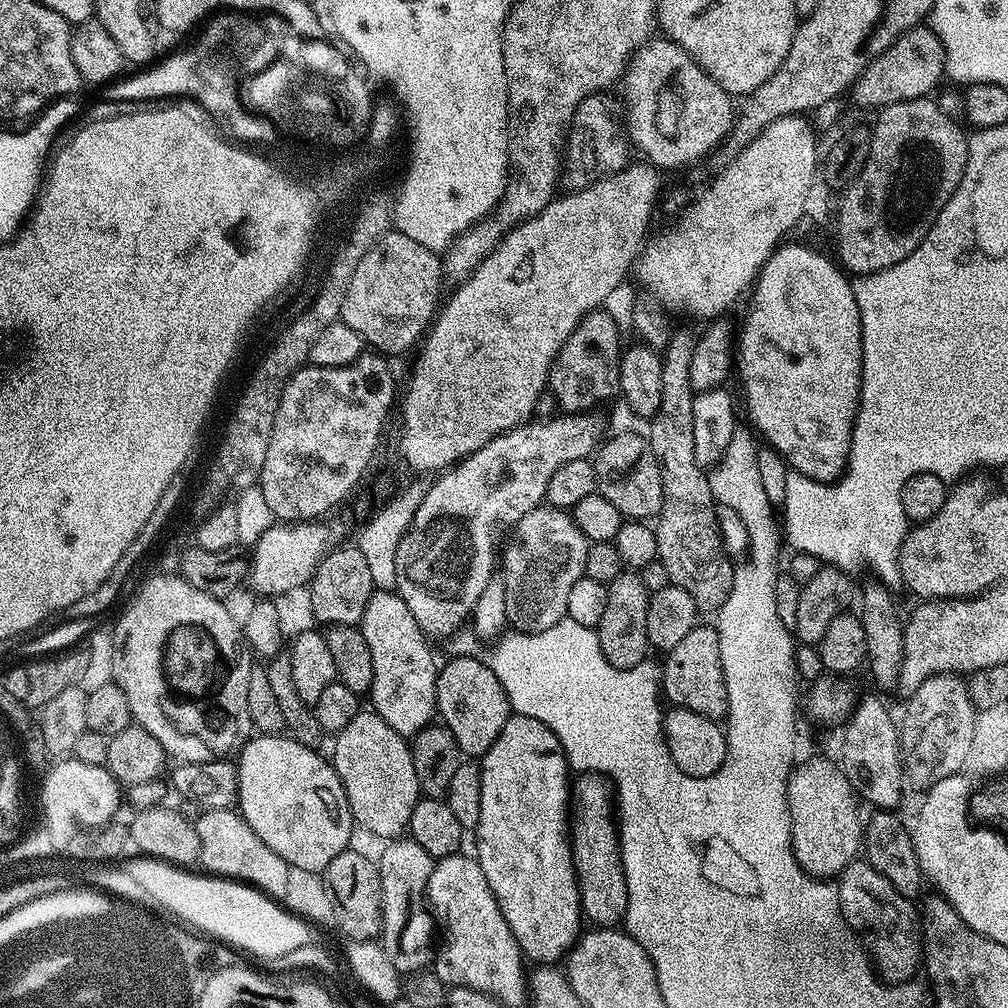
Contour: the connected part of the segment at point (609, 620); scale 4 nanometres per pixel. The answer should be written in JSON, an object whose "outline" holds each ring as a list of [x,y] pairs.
{"outline":[[[626,570],[607,584],[606,611],[596,629],[596,637],[602,646],[606,662],[615,668],[633,668],[649,659],[650,645],[646,634],[646,614],[650,610],[650,593],[642,582],[639,571]]]}

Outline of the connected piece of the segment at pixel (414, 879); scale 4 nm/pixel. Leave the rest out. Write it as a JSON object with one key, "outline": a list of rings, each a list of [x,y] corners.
{"outline":[[[397,838],[391,842],[385,843],[381,848],[384,849],[381,850],[380,856],[378,855],[378,863],[380,865],[380,877],[382,878],[382,914],[384,915],[384,924],[380,927],[380,936],[382,937],[382,943],[386,950],[386,958],[390,958],[390,962],[394,962],[394,966],[401,974],[416,973],[427,969],[434,956],[434,944],[432,948],[434,917],[428,906],[428,883],[430,882],[430,874],[434,867],[434,858],[430,854],[426,854],[426,850],[422,850],[422,846],[418,846],[418,842],[414,842],[411,838]]]}

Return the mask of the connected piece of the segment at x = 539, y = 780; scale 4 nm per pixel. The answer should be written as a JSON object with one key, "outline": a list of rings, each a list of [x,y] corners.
{"outline":[[[513,714],[508,717],[506,726],[502,726],[502,734],[498,734],[494,746],[490,746],[490,750],[479,761],[479,765],[480,777],[482,778],[482,814],[478,826],[474,830],[474,836],[476,836],[475,859],[480,861],[482,874],[486,874],[486,882],[490,882],[490,890],[494,890],[494,898],[518,942],[521,953],[529,961],[536,960],[532,962],[537,965],[555,965],[567,957],[568,949],[576,943],[582,932],[582,927],[580,928],[580,920],[582,921],[580,891],[576,881],[576,871],[572,861],[572,845],[570,843],[570,769],[568,760],[564,757],[560,740],[554,734],[554,730],[550,730],[550,726],[538,722],[538,718]]]}

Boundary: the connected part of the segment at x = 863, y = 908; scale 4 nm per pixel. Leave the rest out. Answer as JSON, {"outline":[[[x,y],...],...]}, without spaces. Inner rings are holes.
{"outline":[[[863,858],[852,860],[840,871],[836,889],[844,921],[862,937],[864,950],[880,979],[890,984],[913,979],[922,964],[922,929],[917,905],[912,905],[915,903],[909,897],[900,896]]]}

